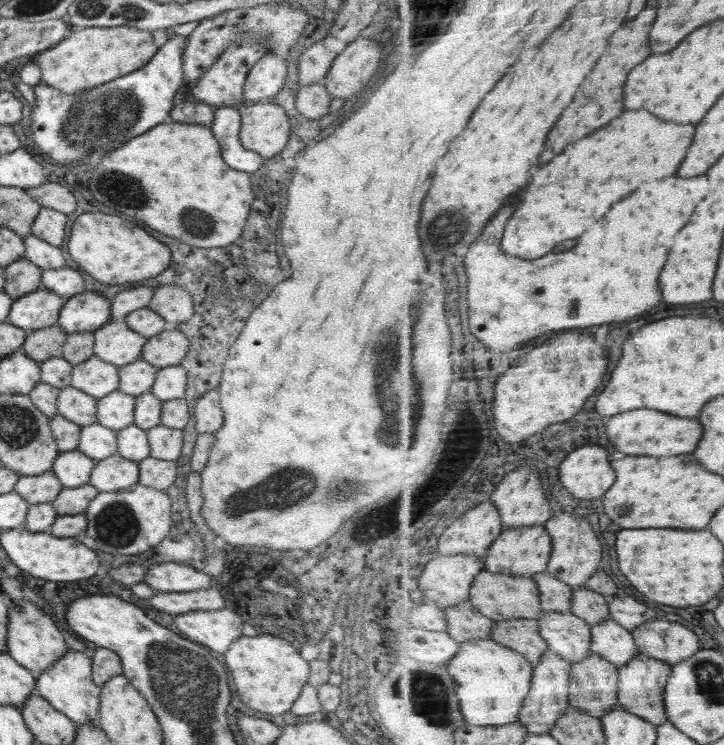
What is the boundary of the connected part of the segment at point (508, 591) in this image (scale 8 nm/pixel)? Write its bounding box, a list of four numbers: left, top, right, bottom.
[471,570,546,621]

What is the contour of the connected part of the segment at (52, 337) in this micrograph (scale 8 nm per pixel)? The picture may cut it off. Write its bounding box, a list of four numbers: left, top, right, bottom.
[20,324,67,364]

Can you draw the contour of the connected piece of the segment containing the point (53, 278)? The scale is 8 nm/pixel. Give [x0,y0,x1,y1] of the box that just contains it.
[41,267,84,299]

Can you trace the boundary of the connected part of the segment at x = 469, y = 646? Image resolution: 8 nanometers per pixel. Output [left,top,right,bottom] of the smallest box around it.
[448,639,536,726]

